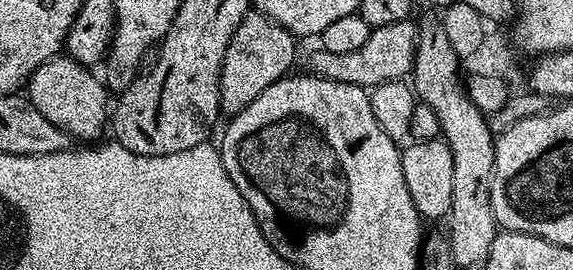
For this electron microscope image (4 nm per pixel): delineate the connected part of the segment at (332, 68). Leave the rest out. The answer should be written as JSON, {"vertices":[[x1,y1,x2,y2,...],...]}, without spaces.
{"vertices":[[412,20,391,23,387,27,369,30,367,43,359,51,338,53,317,47,309,57,310,74,326,77,339,83,351,83,360,89,370,90,379,83,400,81,408,78,413,71,413,60,417,50,417,26]]}

